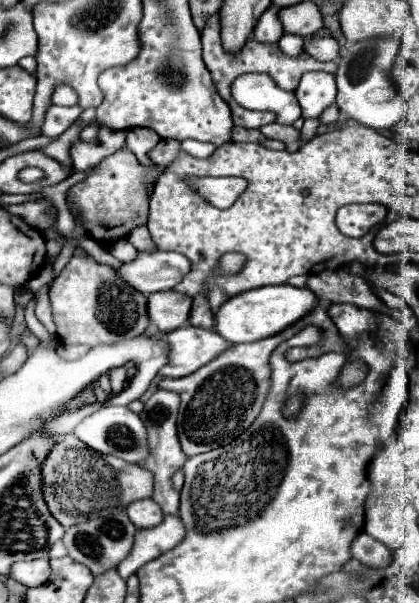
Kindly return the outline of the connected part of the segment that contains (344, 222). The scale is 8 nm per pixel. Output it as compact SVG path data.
M346 205L338 209L338 229L344 235L366 235L368 229L384 221L386 207L384 205Z

